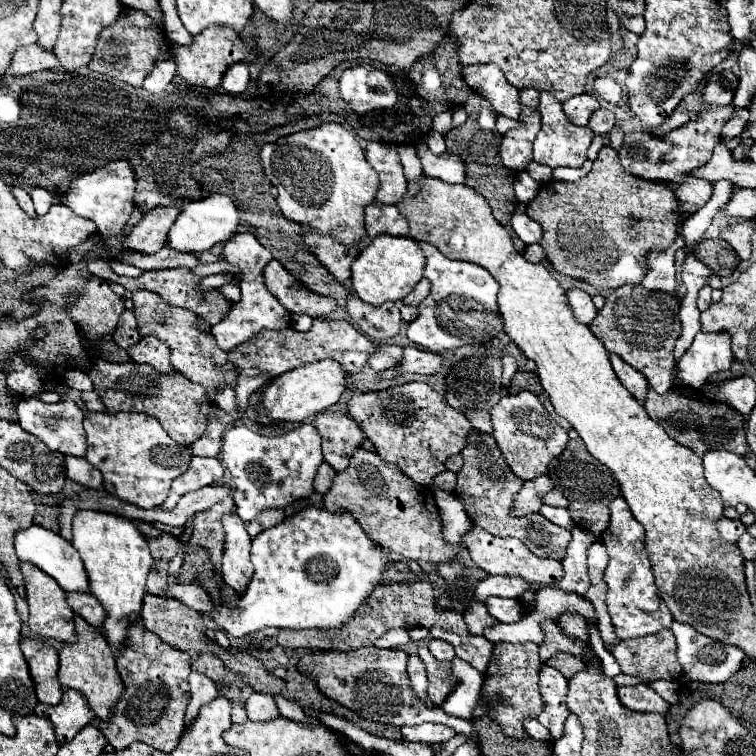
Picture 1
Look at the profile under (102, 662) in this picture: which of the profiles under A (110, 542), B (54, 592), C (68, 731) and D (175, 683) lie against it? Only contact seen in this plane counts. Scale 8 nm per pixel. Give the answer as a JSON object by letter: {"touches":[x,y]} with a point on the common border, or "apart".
{"A":{"touches":[106,640]},"B":{"touches":[75,631]},"C":{"touches":[85,699]},"D":{"touches":[120,693]}}

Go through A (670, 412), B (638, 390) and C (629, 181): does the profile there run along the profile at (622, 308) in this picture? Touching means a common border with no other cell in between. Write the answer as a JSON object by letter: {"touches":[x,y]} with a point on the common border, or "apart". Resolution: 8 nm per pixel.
{"A":{"touches":[660,393]},"B":{"touches":[631,366]},"C":{"touches":[626,284]}}

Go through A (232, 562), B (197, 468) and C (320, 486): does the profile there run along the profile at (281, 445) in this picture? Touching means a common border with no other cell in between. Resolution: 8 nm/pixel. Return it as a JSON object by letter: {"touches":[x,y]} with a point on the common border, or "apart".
{"A":{"touches":[240,517]},"B":{"touches":[222,463]},"C":{"touches":[314,477]}}

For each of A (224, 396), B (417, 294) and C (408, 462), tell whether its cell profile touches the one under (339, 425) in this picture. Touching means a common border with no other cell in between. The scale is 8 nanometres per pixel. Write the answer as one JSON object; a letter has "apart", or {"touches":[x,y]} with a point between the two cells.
{"A":"apart","B":"apart","C":{"touches":[356,422]}}

